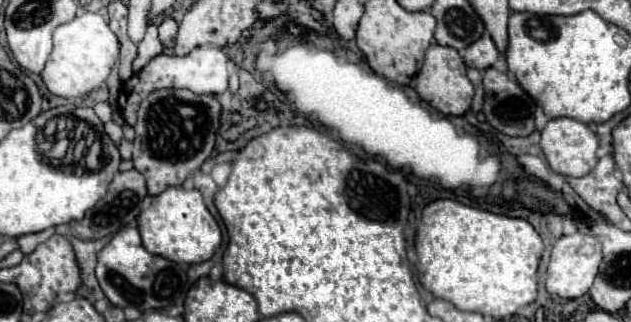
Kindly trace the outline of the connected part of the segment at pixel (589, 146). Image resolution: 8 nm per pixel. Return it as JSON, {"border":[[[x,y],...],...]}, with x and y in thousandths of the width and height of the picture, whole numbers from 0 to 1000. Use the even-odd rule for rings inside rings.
{"border":[[[875,366],[865,398],[859,404],[859,435],[856,435],[856,460],[872,509],[872,522],[884,540],[894,547],[922,547],[932,540],[945,503],[945,466],[948,466],[948,422],[941,416],[941,404],[910,366]]]}

